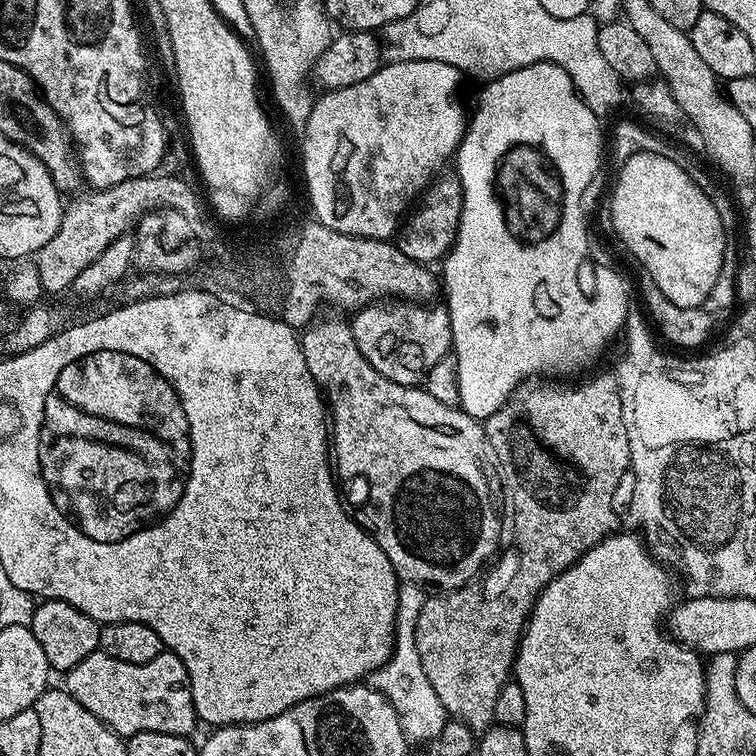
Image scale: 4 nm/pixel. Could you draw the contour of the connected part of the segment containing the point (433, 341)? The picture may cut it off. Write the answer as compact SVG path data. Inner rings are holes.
M393 299L391 302L377 302L361 308L355 313L356 316L350 320L350 327L354 334L354 342L358 342L358 350L390 382L398 382L402 386L416 386L423 381L427 374L440 359L452 351L452 327L450 326L450 314L447 307L428 308L424 302L409 302L407 300Z

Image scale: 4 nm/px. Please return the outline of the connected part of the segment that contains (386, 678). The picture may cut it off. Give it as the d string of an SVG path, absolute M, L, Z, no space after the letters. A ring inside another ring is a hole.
M401 583L396 611L396 642L392 646L392 653L381 668L366 677L367 687L377 688L394 706L404 737L413 745L422 744L426 740L434 742L438 734L442 734L442 726L446 726L450 718L446 706L442 706L442 698L434 694L434 686L430 686L426 670L422 670L422 658L416 645L418 614L422 614L425 599L426 592L421 585Z

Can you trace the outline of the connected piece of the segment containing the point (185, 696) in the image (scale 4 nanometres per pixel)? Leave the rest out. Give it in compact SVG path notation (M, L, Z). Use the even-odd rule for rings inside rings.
M97 650L82 658L63 680L67 692L121 738L139 732L191 737L198 725L188 671L173 652L165 650L150 662L135 664L110 658L110 654Z

